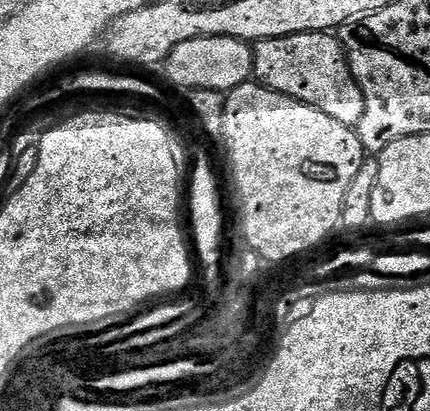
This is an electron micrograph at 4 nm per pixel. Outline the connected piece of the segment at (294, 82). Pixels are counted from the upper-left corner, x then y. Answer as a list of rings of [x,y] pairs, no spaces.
[[[307,31],[277,39],[262,39],[254,47],[254,75],[272,91],[302,101],[334,121],[355,128],[364,112],[364,94],[352,75],[339,38],[326,31]]]

